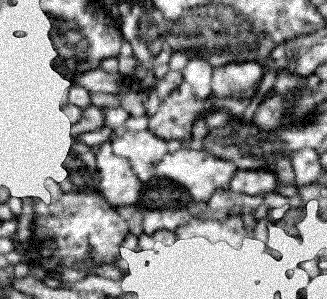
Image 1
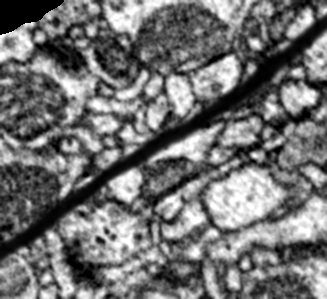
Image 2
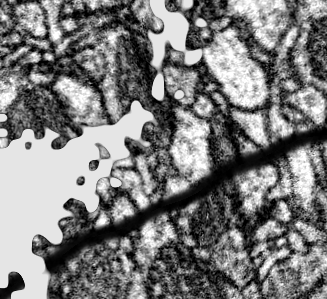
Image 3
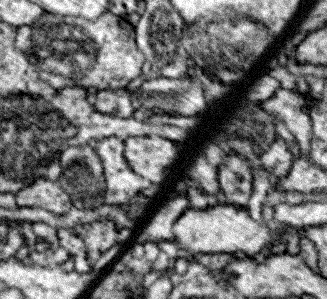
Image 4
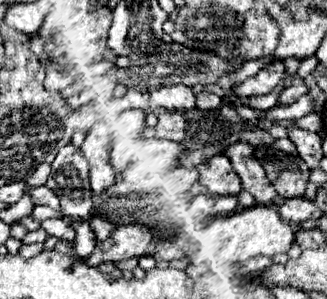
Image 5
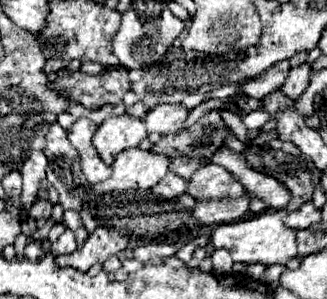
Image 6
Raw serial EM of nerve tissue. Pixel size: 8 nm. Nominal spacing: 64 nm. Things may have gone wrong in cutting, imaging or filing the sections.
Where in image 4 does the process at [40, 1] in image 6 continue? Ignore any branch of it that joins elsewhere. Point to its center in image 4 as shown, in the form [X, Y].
[17, 11]

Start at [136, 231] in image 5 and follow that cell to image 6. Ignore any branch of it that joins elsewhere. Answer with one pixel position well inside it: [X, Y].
[101, 244]

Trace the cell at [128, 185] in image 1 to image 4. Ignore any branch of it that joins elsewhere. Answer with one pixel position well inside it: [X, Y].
[122, 185]

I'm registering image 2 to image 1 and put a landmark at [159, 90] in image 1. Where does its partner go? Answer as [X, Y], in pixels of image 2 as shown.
[147, 114]

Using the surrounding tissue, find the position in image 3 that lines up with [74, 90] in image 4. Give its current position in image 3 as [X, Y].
[127, 251]

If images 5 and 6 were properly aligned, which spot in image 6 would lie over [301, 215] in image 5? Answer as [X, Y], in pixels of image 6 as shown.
[310, 221]

